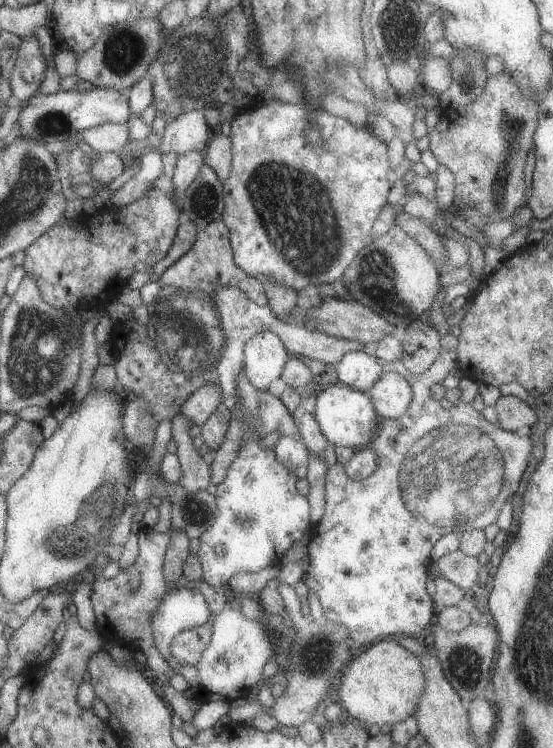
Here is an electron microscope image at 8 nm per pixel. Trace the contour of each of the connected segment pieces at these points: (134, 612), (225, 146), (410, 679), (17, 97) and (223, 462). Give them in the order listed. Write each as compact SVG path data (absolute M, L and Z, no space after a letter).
M141 472L139 476L133 478L131 496L133 496L133 500L131 500L133 504L141 504L149 496L157 496L159 500L167 498L171 504L171 526L163 534L153 534L145 526L139 528L139 532L137 532L139 554L137 554L135 562L127 570L119 570L111 580L107 580L103 576L95 576L95 580L91 584L93 590L91 590L89 598L91 598L91 606L93 606L93 612L97 618L97 626L99 626L97 632L101 634L101 638L109 644L121 642L131 652L135 652L135 650L141 652L145 656L147 670L155 674L159 686L163 688L169 682L169 678L175 676L175 672L165 662L161 652L155 648L153 632L151 632L151 614L157 610L157 606L165 594L181 590L181 584L185 584L187 588L195 588L195 584L197 584L197 582L189 582L185 576L181 576L173 584L167 584L163 578L165 552L167 552L167 546L171 542L171 532L183 532L189 540L199 538L213 524L213 520L217 516L217 504L215 504L215 496L209 494L207 490L197 490L193 494L187 494L187 490L179 482L167 484L167 482L159 480L157 476L149 476L149 472Z
M219 130L211 132L209 144L203 150L205 158L205 166L209 166L211 170L215 170L217 178L221 182L225 182L225 178L229 176L231 170L231 140L227 136L223 136Z
M383 638L349 660L333 690L347 718L357 720L365 728L371 728L373 724L395 726L415 714L419 696L425 690L425 676L417 656L401 648L395 638Z
M35 32L29 38L23 38L17 44L17 60L9 78L11 98L9 108L27 102L31 96L39 92L39 84L45 82L45 70L47 60L41 56L41 48L37 44Z
M241 364L241 370L235 378L235 394L229 402L229 412L231 412L231 418L229 418L229 426L227 426L227 434L225 434L225 440L221 444L221 448L215 452L215 458L211 462L211 484L219 486L225 476L227 476L227 470L231 466L231 462L239 456L239 450L245 442L245 438L257 438L257 440L263 440L267 434L279 434L281 438L297 438L299 436L299 426L297 426L297 418L283 406L283 402L275 396L271 396L267 390L257 390L245 376L245 370L243 370L243 364Z

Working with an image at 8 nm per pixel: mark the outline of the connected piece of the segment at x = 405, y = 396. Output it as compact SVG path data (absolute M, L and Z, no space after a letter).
M383 372L365 394L369 394L379 420L401 418L409 408L413 396L407 378L395 372Z

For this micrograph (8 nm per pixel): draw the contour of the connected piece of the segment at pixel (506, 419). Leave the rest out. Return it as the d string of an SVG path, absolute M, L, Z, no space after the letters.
M497 394L493 400L493 408L497 412L497 426L505 432L515 432L521 426L535 426L535 410L531 402L523 402L515 396Z

